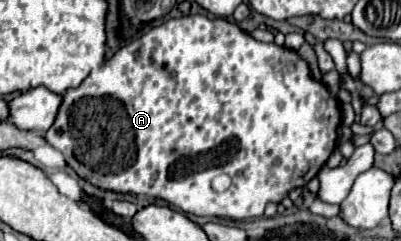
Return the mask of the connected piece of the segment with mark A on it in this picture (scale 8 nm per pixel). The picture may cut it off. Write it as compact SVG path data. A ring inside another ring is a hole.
M183 16L171 18L163 22L161 26L151 28L147 34L129 42L127 46L117 50L111 58L107 58L103 66L93 70L77 88L69 88L63 94L63 102L59 106L53 126L45 132L45 140L63 152L65 162L83 180L91 182L93 186L101 190L155 196L195 216L225 216L233 220L249 220L249 218L261 218L269 202L275 202L275 204L281 202L293 188L305 186L313 176L317 176L321 166L327 162L327 158L335 150L339 124L341 124L339 104L335 102L335 98L331 98L323 82L315 82L309 76L309 66L297 52L277 46L277 44L259 42L249 32L239 28L235 22L225 18L211 20L207 16ZM219 174L227 174L231 178L231 186L225 192L215 192L211 188L211 180Z

